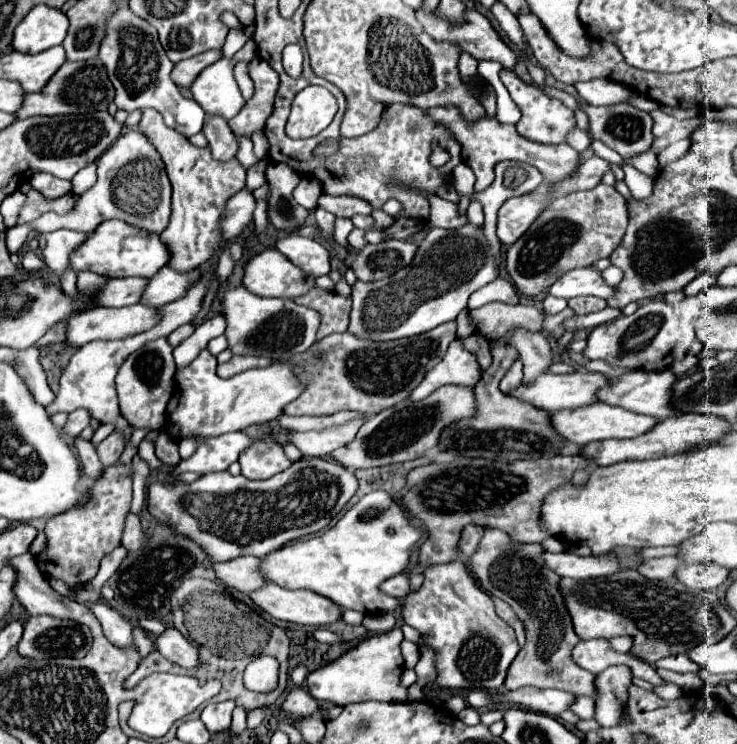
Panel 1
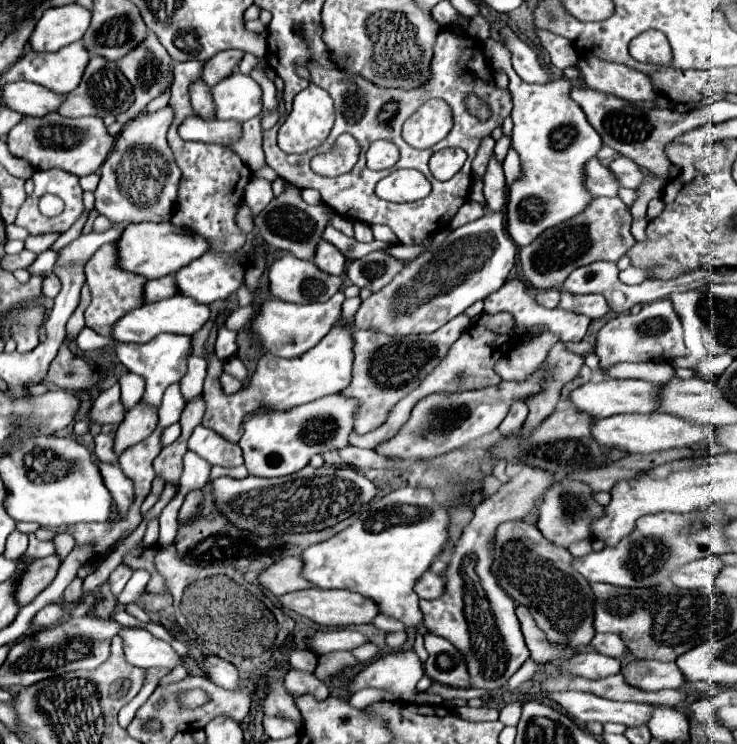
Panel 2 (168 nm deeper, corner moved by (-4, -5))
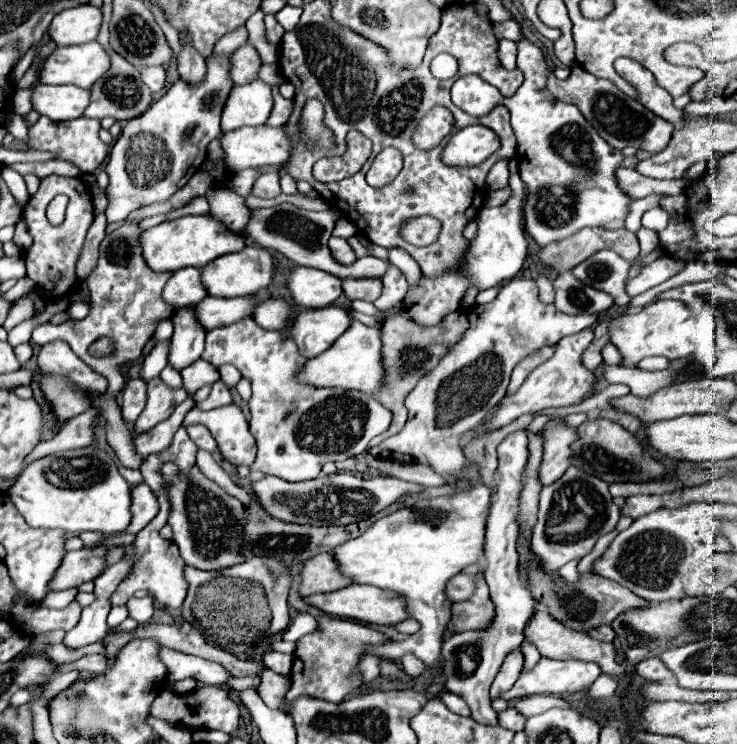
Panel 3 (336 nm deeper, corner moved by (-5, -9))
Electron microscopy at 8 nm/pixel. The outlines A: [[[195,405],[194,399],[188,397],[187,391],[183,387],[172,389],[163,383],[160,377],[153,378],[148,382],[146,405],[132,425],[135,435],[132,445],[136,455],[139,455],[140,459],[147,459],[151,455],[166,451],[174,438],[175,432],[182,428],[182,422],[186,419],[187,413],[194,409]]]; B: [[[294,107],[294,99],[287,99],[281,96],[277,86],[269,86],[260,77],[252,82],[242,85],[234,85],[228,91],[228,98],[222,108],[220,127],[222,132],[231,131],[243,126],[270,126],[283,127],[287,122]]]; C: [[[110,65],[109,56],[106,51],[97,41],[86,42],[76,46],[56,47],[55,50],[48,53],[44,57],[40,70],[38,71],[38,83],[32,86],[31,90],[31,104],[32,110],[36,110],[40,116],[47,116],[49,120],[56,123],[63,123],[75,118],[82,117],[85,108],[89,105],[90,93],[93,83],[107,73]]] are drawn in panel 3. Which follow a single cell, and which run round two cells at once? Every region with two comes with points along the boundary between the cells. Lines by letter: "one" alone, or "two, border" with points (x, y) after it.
A: two, border (188, 397), (149, 431), (135, 436)
B: two, border (270, 86), (273, 102), (265, 122), (266, 124)
C: two, border (38, 83), (71, 83), (88, 90)

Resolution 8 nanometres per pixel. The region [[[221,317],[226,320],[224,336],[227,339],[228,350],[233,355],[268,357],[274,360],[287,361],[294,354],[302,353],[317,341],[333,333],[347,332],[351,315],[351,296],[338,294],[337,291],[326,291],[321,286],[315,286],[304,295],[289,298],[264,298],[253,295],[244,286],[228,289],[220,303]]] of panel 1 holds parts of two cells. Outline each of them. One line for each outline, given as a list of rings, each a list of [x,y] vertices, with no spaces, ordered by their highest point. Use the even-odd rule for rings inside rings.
[[[315,286],[304,295],[293,297],[294,303],[314,309],[320,315],[317,339],[323,339],[333,333],[347,332],[351,315],[351,296],[338,294],[337,291],[326,291]]]
[[[244,286],[228,289],[220,303],[221,317],[226,320],[224,336],[233,355],[268,357],[287,361],[317,341],[320,315],[314,309],[297,305],[289,298],[264,298],[253,295]]]

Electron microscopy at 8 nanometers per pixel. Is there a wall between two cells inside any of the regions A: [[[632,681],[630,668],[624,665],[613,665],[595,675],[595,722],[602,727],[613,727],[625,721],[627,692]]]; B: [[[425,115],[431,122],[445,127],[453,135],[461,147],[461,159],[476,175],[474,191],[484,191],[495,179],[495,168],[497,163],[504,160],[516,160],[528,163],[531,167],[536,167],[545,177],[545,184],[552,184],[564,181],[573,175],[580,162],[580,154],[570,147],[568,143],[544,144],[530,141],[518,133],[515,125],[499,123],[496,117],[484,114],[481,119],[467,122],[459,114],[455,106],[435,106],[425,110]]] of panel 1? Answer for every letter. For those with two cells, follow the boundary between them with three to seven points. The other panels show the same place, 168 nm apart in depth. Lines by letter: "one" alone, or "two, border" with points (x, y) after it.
A: one
B: one

